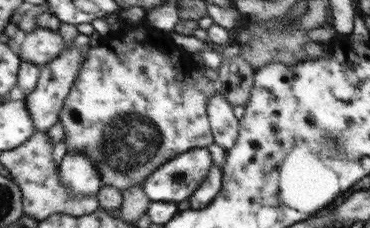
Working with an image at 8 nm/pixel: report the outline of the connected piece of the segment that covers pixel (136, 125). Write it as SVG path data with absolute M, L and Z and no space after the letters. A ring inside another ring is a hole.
M109 31L107 36L101 37L99 45L90 48L88 51L84 68L79 72L77 79L75 79L75 84L73 84L69 97L67 97L65 101L65 106L63 106L63 112L59 115L59 121L65 130L64 137L67 151L71 151L71 153L83 153L83 155L89 156L94 161L96 168L101 172L102 184L110 185L119 191L123 188L128 188L130 185L142 185L145 179L147 179L151 173L155 172L161 164L167 163L175 156L189 152L195 149L195 147L206 148L209 146L209 143L213 143L213 141L211 141L212 133L209 133L210 125L207 125L208 99L217 94L213 83L211 83L207 77L203 77L203 75L193 67L193 59L191 59L191 57L183 57L185 53L181 53L181 51L169 41L169 37L165 35L165 31L163 31L163 37L159 35L159 39L163 39L159 47L163 47L167 53L165 53L165 55L161 53L159 57L153 57L155 53L147 53L147 55L145 55L145 31Z

